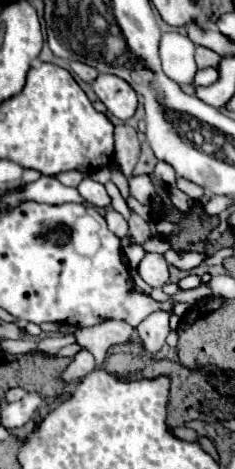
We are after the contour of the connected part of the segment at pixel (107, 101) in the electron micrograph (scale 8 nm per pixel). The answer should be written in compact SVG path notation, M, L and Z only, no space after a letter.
M99 74L93 80L91 88L113 116L129 120L135 114L139 98L137 92L123 78L111 74Z

